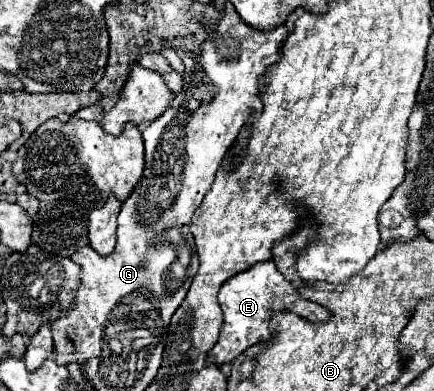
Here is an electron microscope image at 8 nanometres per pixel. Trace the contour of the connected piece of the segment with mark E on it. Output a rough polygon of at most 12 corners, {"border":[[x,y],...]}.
{"border":[[273,261],[227,279],[223,323],[207,363],[233,363],[271,339],[277,313],[327,321]]}

